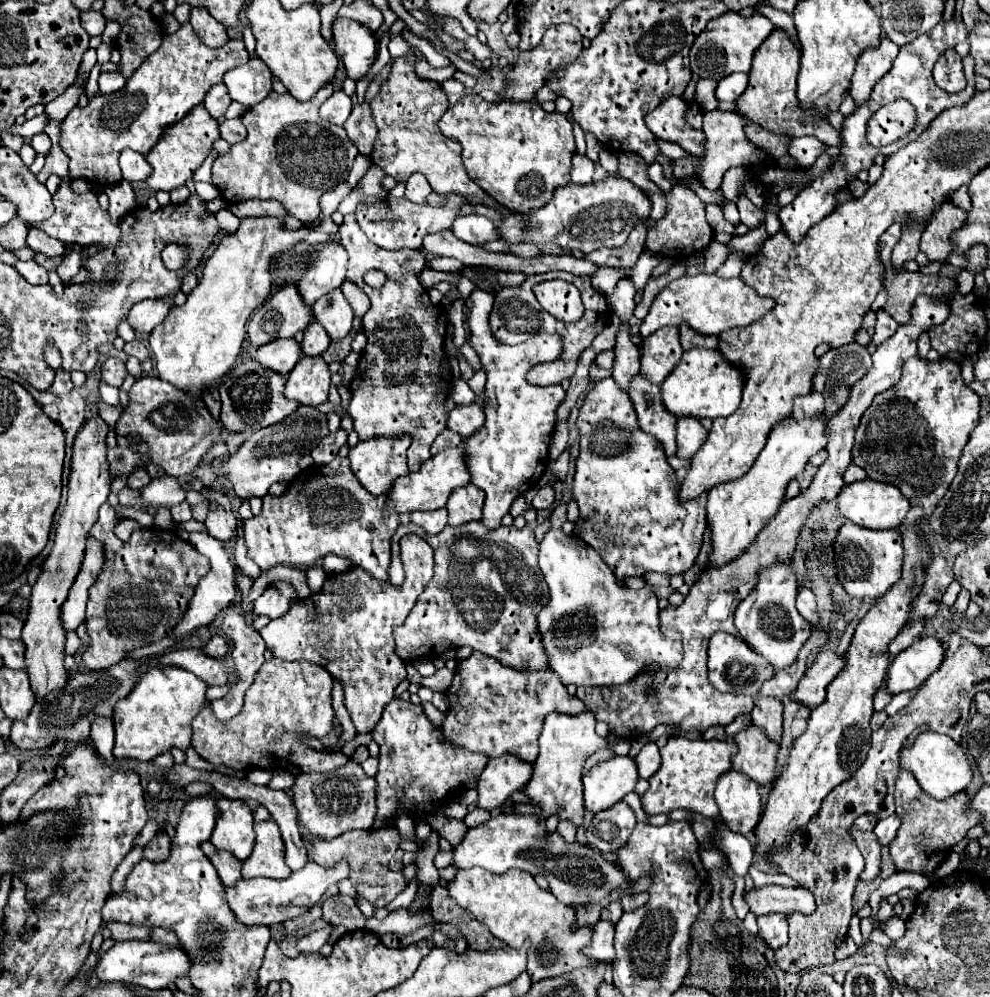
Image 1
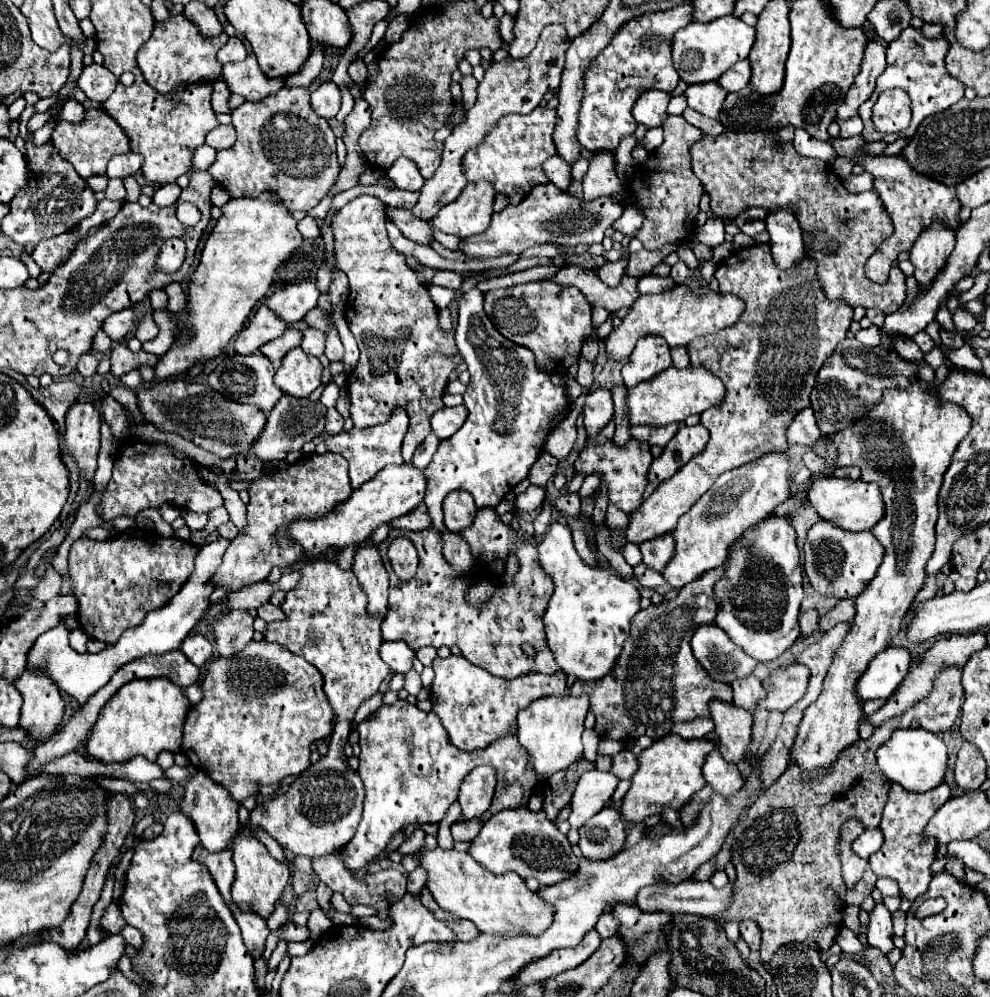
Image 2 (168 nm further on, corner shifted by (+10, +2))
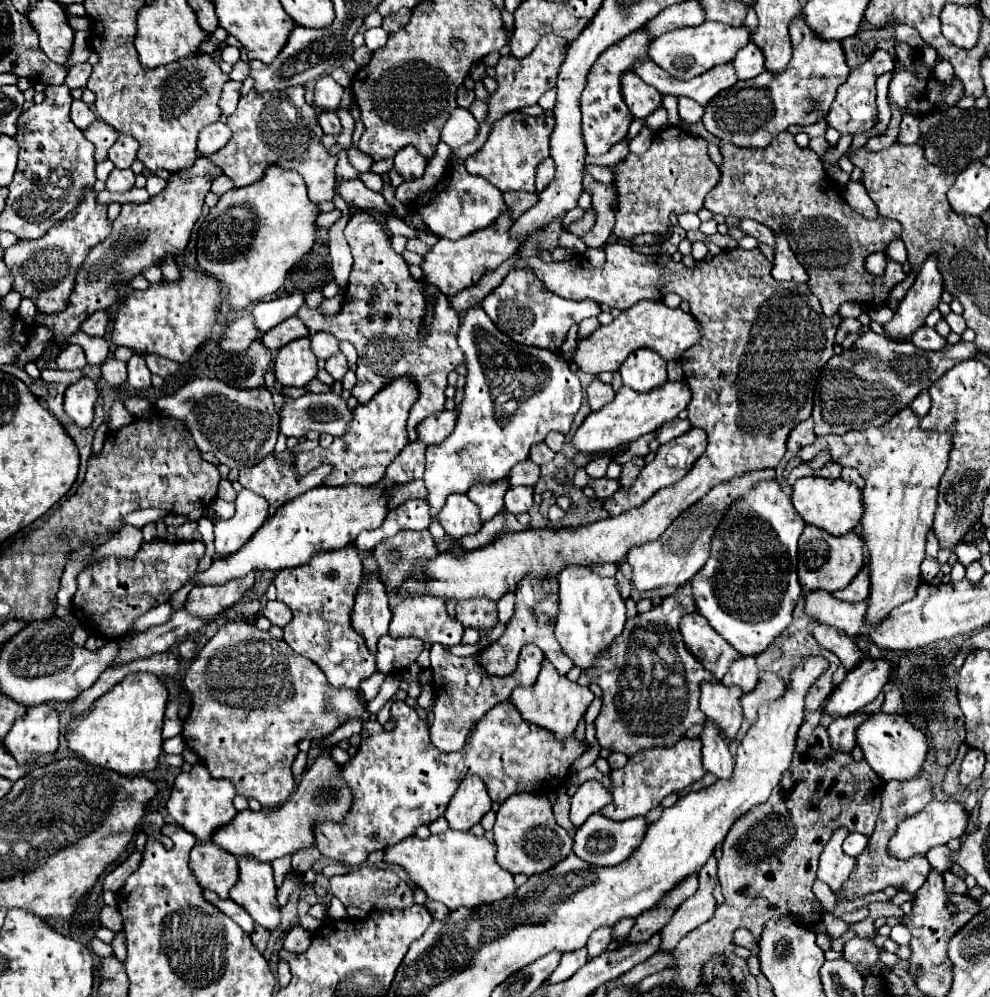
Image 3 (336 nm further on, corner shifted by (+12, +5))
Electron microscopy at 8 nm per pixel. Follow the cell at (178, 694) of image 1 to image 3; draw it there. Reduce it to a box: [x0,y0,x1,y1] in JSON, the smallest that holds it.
[66,672,166,776]

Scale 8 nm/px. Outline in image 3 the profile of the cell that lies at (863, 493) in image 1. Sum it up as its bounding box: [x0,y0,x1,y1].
[792,476,862,536]

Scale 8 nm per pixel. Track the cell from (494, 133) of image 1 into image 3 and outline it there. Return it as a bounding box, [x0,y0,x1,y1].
[464,112,554,192]

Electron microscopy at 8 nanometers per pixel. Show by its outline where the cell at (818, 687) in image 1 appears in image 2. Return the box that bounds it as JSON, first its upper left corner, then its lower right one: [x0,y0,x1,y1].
[760,663,810,711]

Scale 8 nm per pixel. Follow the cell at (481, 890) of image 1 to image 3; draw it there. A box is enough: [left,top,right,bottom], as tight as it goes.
[384,830,516,910]

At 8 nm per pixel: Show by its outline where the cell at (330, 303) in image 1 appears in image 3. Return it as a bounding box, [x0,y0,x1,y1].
[326,352,348,380]

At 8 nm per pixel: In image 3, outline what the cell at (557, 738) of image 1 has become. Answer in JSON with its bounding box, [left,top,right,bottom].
[510,660,594,740]

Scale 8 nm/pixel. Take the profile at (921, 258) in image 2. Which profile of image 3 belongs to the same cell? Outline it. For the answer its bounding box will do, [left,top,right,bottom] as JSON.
[884,256,944,338]

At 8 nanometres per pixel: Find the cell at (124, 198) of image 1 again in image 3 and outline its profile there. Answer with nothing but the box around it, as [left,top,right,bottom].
[106,168,134,192]

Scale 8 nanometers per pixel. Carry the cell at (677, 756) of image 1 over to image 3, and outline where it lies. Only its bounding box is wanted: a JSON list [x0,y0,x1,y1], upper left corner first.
[602,738,706,820]

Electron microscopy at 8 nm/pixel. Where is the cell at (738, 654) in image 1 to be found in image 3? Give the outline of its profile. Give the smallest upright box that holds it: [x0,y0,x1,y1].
[680,612,740,680]

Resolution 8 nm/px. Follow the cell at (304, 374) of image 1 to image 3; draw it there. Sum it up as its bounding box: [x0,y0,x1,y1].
[274,338,318,386]

